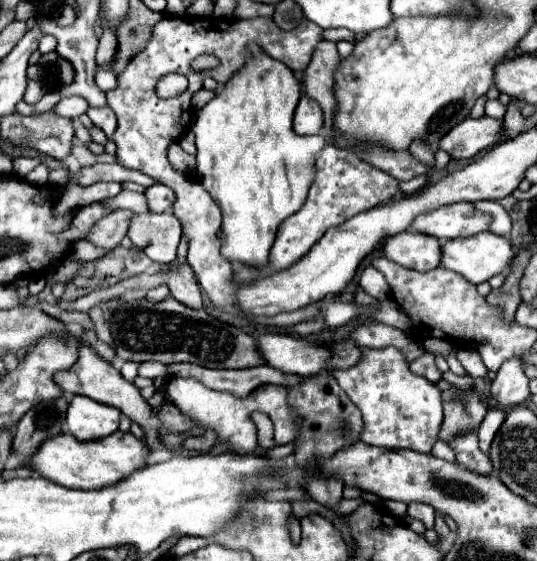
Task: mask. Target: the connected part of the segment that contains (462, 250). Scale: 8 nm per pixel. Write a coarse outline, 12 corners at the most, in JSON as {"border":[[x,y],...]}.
{"border":[[492,232],[442,244],[440,266],[472,284],[504,272],[514,258]]}

